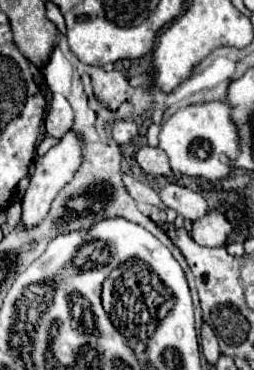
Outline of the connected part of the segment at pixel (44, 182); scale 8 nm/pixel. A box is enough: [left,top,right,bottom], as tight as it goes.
[21,131,83,229]

